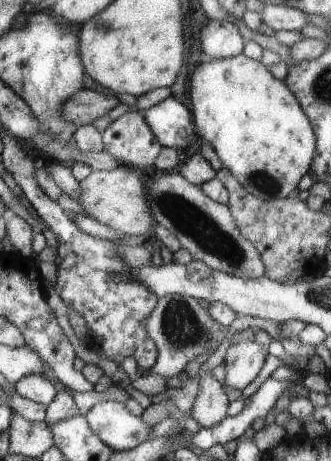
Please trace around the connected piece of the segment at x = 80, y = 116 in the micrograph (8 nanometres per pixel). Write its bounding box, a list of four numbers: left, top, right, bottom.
[66,89,121,125]

